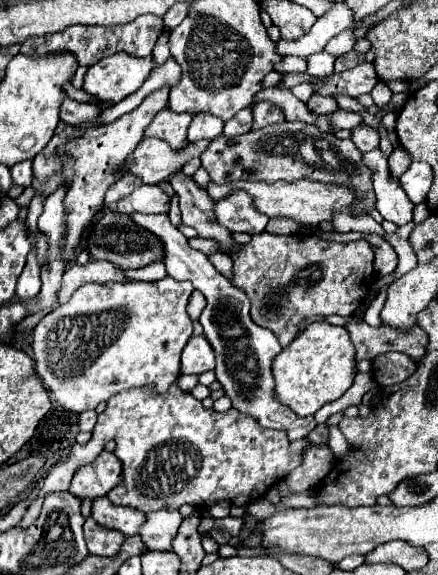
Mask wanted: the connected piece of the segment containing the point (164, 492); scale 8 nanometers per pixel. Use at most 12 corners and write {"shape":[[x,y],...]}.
{"shape":[[178,381],[108,401],[44,495],[110,439],[114,505],[246,507],[302,461],[308,439],[204,409]]}

